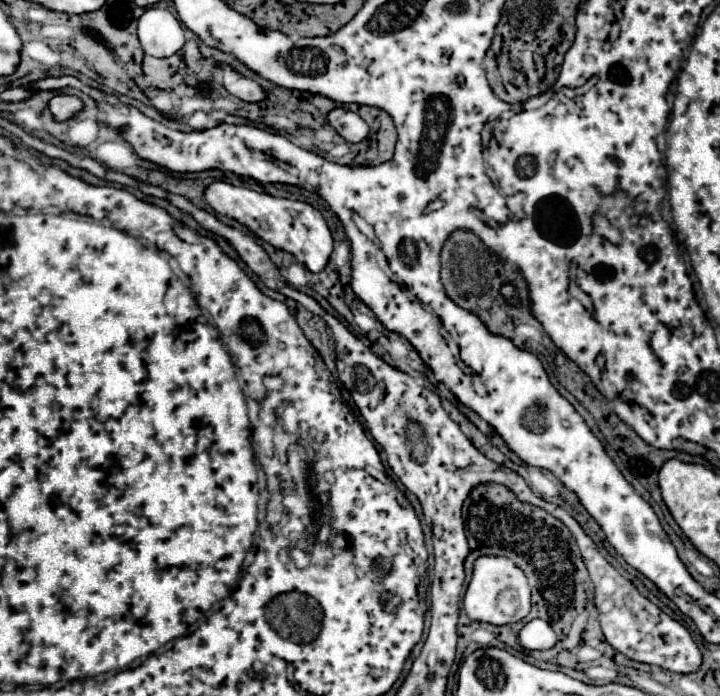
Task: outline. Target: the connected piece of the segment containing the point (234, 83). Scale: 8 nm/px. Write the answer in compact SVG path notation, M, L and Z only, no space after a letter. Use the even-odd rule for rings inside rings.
M216 64L218 72L222 74L222 86L236 98L244 100L244 102L262 102L266 100L266 92L262 90L262 86L246 76L242 76L240 72L236 72L234 68L226 66L226 64Z

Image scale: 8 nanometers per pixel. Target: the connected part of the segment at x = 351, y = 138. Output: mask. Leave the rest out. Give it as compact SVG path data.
M334 108L328 112L328 124L348 142L362 142L368 136L368 124L348 108Z

